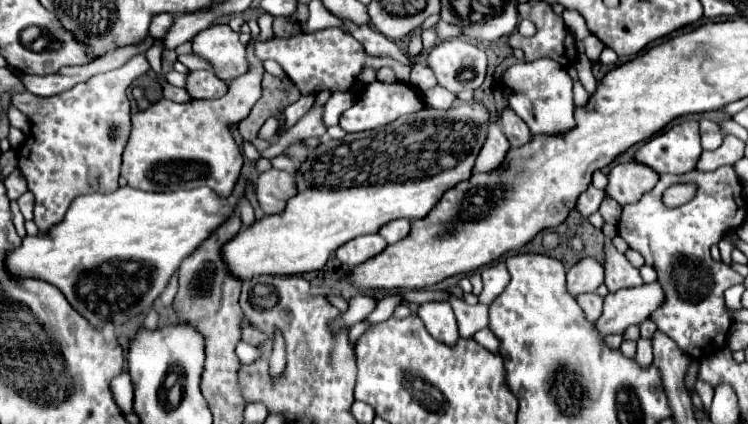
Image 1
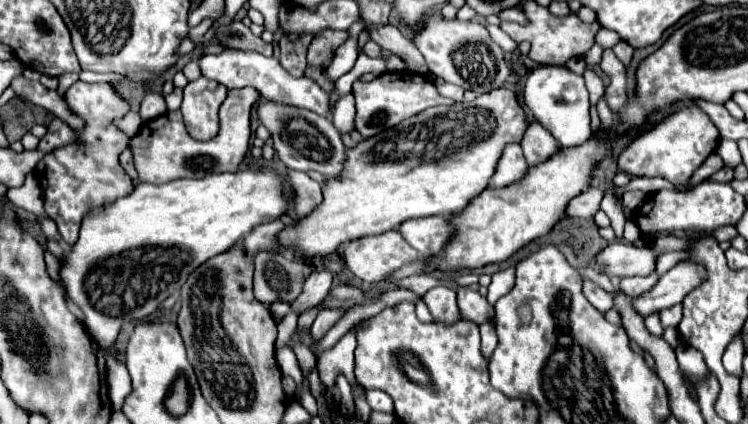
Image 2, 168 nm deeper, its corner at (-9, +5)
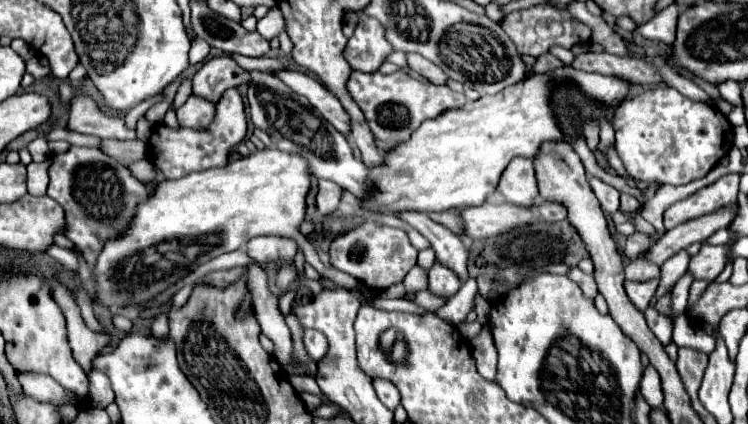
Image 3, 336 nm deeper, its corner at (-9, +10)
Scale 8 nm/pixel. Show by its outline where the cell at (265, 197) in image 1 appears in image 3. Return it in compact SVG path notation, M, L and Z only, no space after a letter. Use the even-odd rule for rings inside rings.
M320 179L318 181L318 193L316 193L316 211L318 211L318 215L330 215L338 207L340 193L342 193L342 189L338 185L334 185L332 181Z

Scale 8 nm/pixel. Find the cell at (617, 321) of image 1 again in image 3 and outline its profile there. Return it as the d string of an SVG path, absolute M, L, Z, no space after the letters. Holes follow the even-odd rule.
M704 243L700 247L700 251L690 259L690 265L688 265L690 275L694 279L702 279L708 283L714 281L724 269L724 263L728 259L728 249L730 249L730 245L714 247L714 245Z

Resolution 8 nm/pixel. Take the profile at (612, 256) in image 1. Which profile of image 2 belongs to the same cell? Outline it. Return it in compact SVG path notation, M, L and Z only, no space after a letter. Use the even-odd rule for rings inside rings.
M648 274L648 276L632 276L632 278L622 278L620 280L620 290L628 294L630 298L638 298L638 294L646 294L646 290L652 290L658 282L658 274Z

